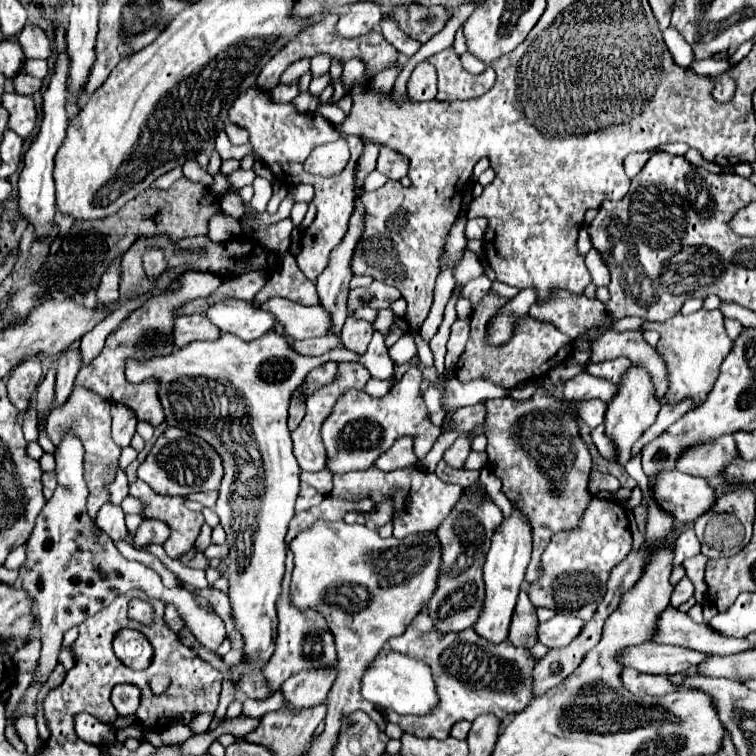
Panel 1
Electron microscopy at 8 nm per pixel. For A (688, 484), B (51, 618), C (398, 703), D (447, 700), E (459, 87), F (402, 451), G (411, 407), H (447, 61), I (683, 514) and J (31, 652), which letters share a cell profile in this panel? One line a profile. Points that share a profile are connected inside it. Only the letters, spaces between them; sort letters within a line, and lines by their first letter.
A I
B
C
D
E H
F
G
J

